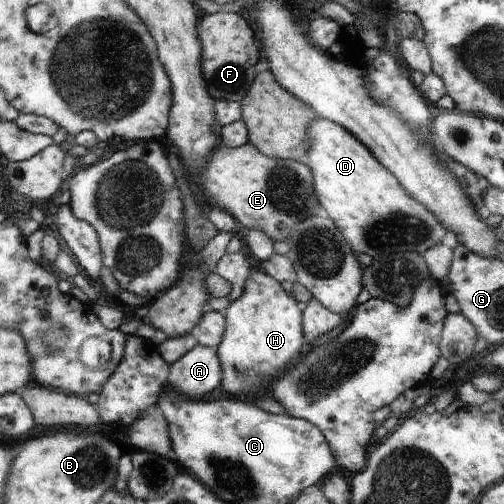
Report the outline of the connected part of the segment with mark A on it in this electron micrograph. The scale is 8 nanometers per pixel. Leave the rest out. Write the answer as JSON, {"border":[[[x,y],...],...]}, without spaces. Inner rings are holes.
{"border":[[[202,345],[192,348],[185,356],[172,362],[168,368],[168,378],[166,378],[166,389],[177,392],[180,396],[190,400],[201,400],[202,396],[211,393],[216,388],[221,387],[222,366],[218,360],[218,354]]]}

